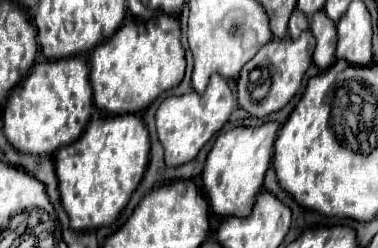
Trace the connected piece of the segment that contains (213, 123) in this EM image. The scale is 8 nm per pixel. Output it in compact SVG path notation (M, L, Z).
M213 75L203 95L189 91L179 97L167 97L157 109L157 135L165 149L167 167L179 167L195 159L201 147L225 125L235 109L233 91L221 75Z

